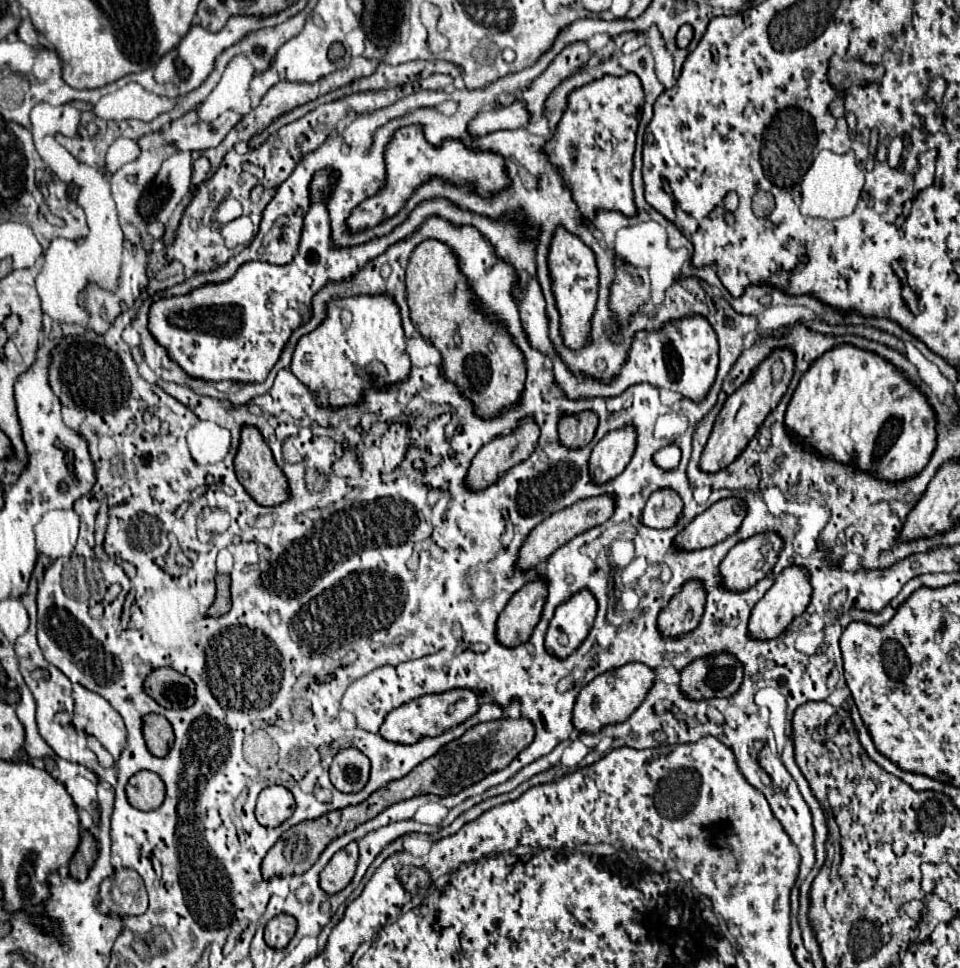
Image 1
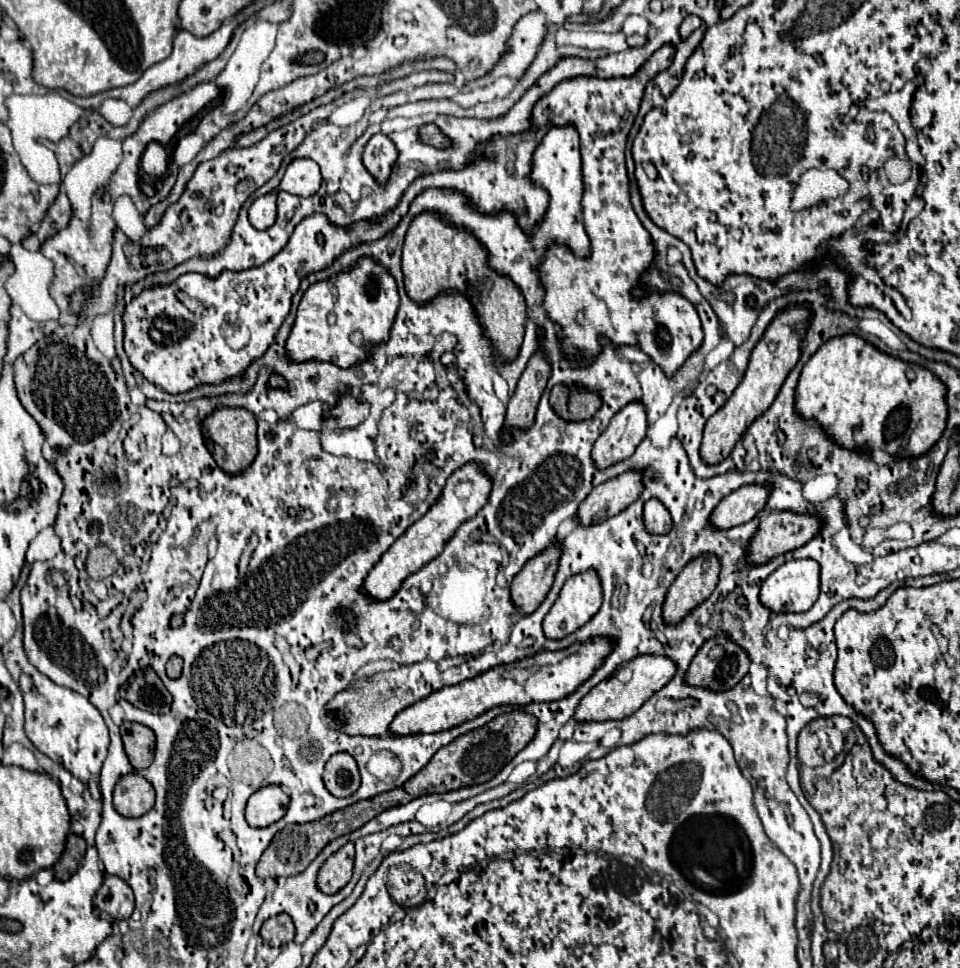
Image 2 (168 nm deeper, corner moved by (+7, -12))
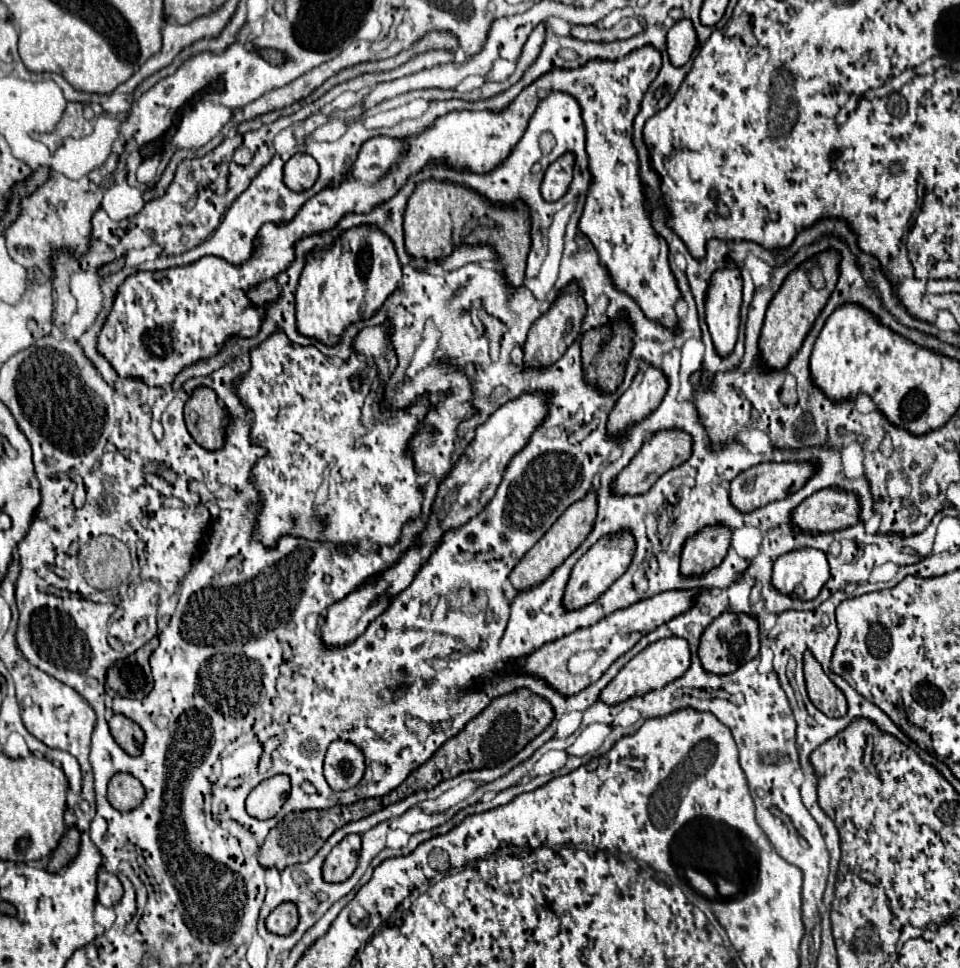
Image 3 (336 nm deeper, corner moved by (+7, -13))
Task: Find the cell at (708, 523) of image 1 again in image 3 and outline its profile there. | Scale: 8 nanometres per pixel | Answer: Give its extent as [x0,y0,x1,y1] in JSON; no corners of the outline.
[730,462,812,512]

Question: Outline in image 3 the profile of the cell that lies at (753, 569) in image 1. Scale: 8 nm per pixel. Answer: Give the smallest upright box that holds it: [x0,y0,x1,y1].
[792,490,858,534]

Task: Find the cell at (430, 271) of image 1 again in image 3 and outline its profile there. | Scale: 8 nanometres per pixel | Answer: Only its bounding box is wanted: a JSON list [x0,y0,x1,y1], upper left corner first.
[404,180,530,288]

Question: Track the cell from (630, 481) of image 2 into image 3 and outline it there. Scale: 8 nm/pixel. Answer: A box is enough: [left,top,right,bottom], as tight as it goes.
[610,432,690,496]

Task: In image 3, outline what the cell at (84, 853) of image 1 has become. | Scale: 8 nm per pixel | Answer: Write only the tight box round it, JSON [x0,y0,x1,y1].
[48,828,80,872]

